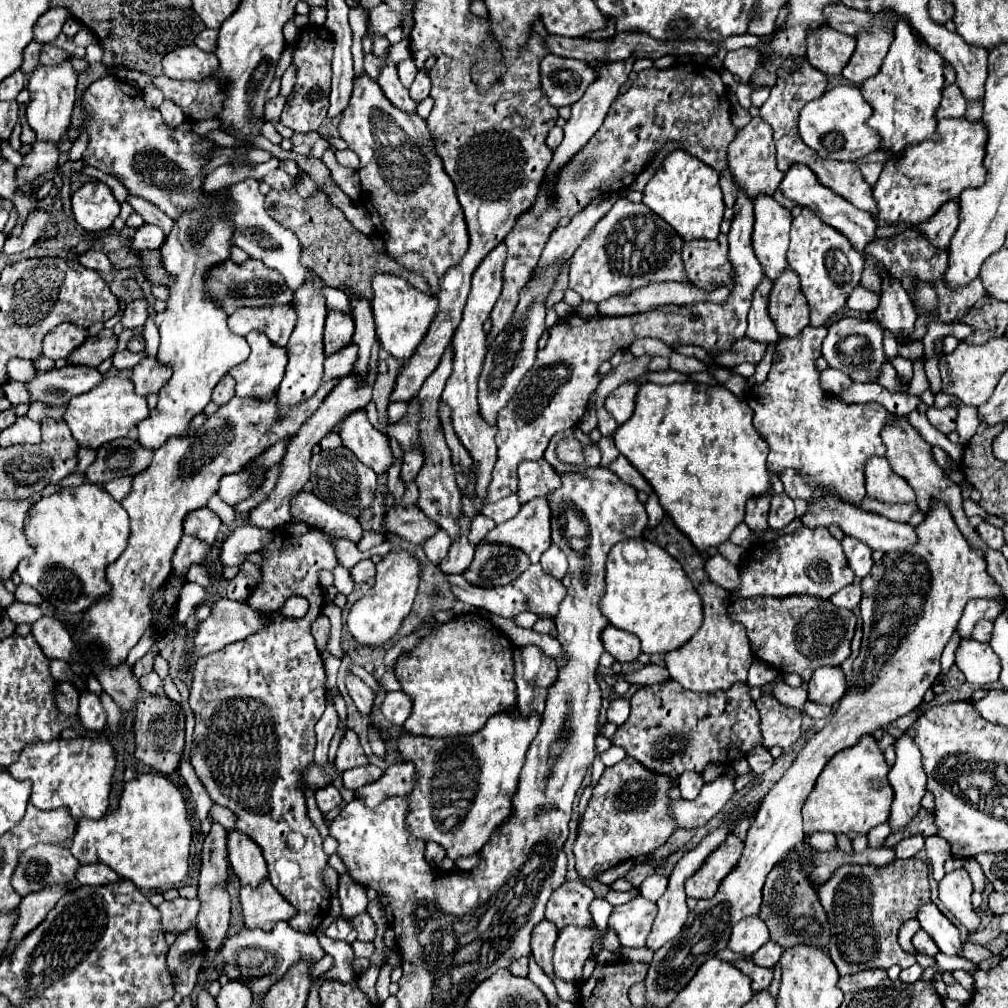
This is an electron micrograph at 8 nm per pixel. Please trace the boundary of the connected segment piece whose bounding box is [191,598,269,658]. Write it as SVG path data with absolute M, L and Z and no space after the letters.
M219 598L205 622L197 626L193 638L193 654L197 658L221 650L237 640L245 640L251 632L257 632L269 624L269 618L257 614L243 602Z

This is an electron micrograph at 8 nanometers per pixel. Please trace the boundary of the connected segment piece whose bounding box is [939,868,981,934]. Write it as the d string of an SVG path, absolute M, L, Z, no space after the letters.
M963 868L945 874L945 878L939 882L939 900L969 930L969 934L975 934L981 918L971 904L971 892L971 878Z

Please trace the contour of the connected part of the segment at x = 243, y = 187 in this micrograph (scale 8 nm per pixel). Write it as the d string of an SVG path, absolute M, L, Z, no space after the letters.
M243 180L239 184L233 184L229 190L229 196L231 196L229 204L225 206L227 216L237 226L235 234L233 234L233 244L243 248L253 260L261 260L261 262L265 262L267 268L283 274L289 288L297 290L305 282L307 272L309 272L299 260L299 256L301 256L299 240L291 230L283 228L279 222L275 222L265 212L265 196L259 192L259 182L257 180Z

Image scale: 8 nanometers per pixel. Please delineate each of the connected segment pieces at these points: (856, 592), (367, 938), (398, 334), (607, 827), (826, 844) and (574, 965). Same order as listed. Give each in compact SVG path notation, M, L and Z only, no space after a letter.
M853 582L849 584L847 588L841 588L835 596L831 596L831 602L839 608L847 608L847 610L853 610L855 606L859 606L861 602L861 584L859 582Z
M367 912L359 914L357 918L353 918L351 920L351 926L359 932L359 938L357 940L361 940L361 942L373 942L375 940L377 926L375 926L375 922L371 920L371 916Z
M387 272L373 274L371 280L373 288L373 316L375 316L375 328L377 328L377 340L381 346L391 352L399 362L407 362L417 348L417 344L423 340L435 312L437 312L437 300L435 296L427 296L413 288L405 278L397 278Z
M625 758L619 764L605 768L599 784L593 788L589 806L579 822L573 852L577 858L577 872L585 878L595 878L599 872L631 860L641 852L655 852L675 832L675 822L669 816L667 792L673 782L663 774L643 768L637 760Z
M815 832L807 836L809 846L817 848L817 850L833 850L835 848L835 836L831 832Z
M575 926L561 928L553 954L555 974L567 982L579 984L583 964L593 950L593 942L595 934L591 932L591 928L575 928Z

